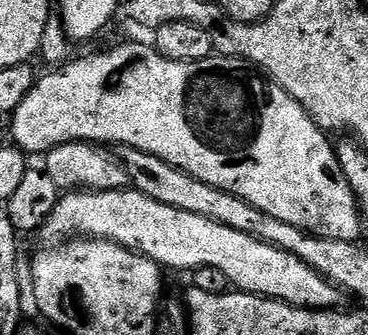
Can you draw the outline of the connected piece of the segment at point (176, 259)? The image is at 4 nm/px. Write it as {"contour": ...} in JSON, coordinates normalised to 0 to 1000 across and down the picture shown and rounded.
{"contour":[[[207,567],[160,588],[141,645],[130,645],[120,699],[136,716],[185,716],[201,701],[228,710],[291,710],[351,746],[372,746],[394,770],[413,773],[443,800],[473,806],[584,806],[609,812],[628,857],[663,878],[709,890],[747,890],[785,913],[829,925],[902,925],[927,916],[932,869],[891,839],[870,812],[837,800],[793,752],[764,746],[712,722],[704,710],[641,693],[587,657],[533,645],[533,633],[500,633],[489,621],[457,621],[413,585],[391,585],[378,567]]]}

